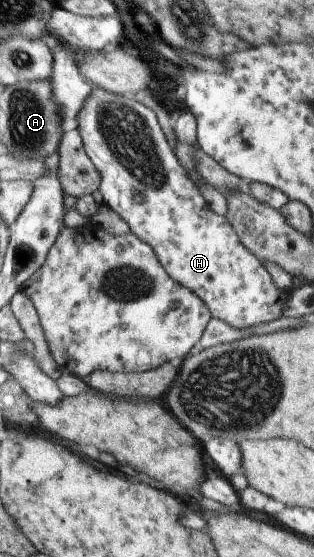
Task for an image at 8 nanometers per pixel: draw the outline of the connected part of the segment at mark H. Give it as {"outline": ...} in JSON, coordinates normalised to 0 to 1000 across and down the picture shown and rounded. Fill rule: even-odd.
{"outline":[[[306,156],[287,163],[274,189],[248,203],[242,232],[318,311],[315,343],[331,364],[408,402],[417,417],[471,436],[510,467],[529,490],[627,530],[669,557],[672,569],[697,573],[758,594],[898,569],[911,551],[911,519],[879,515],[831,469],[764,433],[717,388],[688,384],[656,364],[643,346],[561,285],[525,221],[490,197],[427,174],[363,169]]]}

